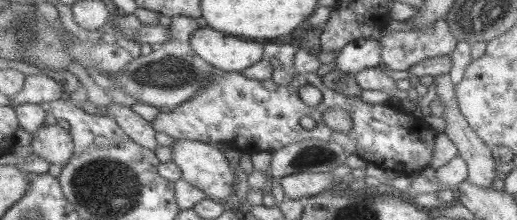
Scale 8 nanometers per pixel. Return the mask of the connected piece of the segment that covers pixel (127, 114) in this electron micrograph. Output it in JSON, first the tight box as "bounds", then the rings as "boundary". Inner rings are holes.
{"bounds":[108,103,158,151],"boundary":[[[111,103],[108,105],[108,113],[137,144],[150,148],[152,151],[156,150],[158,146],[156,133],[158,131],[154,129],[153,122],[144,120],[132,108],[123,106],[120,103]]]}

